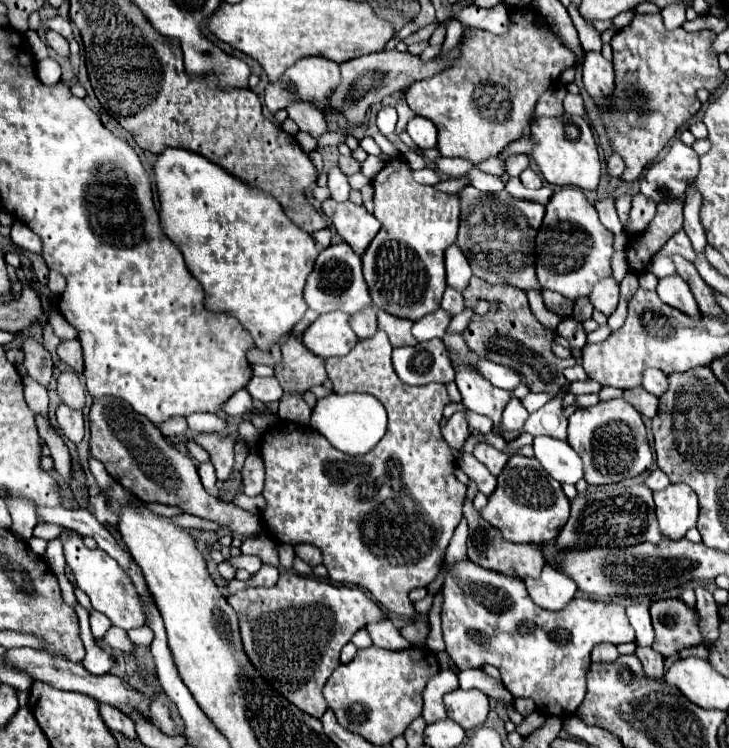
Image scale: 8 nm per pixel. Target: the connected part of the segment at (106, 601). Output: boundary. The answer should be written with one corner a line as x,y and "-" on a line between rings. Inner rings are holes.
62,533
60,539
62,539
62,547
64,547
64,557
72,569
76,587
80,587
90,597
92,607
96,611
104,613
112,621
112,625
122,627
126,631
134,629
134,627
142,627
144,615
140,611
138,593
136,593
132,581
128,579
128,575
118,567
118,563
102,549
86,549
82,543
82,537
78,537
78,535

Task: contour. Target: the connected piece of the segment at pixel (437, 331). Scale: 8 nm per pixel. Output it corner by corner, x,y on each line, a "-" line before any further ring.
440,307
434,313
428,313
426,317
418,319
412,327
412,335
418,341
430,341
436,337
442,339
442,335
446,333
446,329
450,325
450,319
452,319
452,315

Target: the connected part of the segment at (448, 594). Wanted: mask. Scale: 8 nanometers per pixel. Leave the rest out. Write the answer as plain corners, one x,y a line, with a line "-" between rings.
460,561
456,563
450,573
446,575
446,581
442,585
442,591
444,591
444,605
442,605
442,633
444,633
444,643
446,643
446,653
450,655
450,659
456,663
456,667
462,671
462,669
480,669
484,665
494,665
500,675
502,675
502,683
506,685
506,689
510,689
510,693
514,697
530,697
534,699
536,703
536,709
538,713
542,715
558,715
558,717
568,717
568,715
574,715
578,705
584,701
586,697
586,673
590,669
590,651
600,645
600,643
612,643
612,645
620,645
620,643
634,643
634,629
632,625
628,623
628,617
626,617
626,607
616,603
616,601
602,601
602,599
584,599
584,597
578,597
578,599
572,599
562,611
548,611
548,609
542,609
538,607
526,587
524,587
524,581
518,579
518,577
510,577
510,575
498,575
496,571
490,571
490,569
484,569
484,567
478,567
474,565
472,561

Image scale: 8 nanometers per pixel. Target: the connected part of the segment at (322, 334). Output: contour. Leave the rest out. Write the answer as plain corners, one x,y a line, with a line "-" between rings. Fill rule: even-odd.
332,311
320,315
304,333
302,343
318,357
328,359
334,355
346,355
356,343
358,335
350,329
350,315

